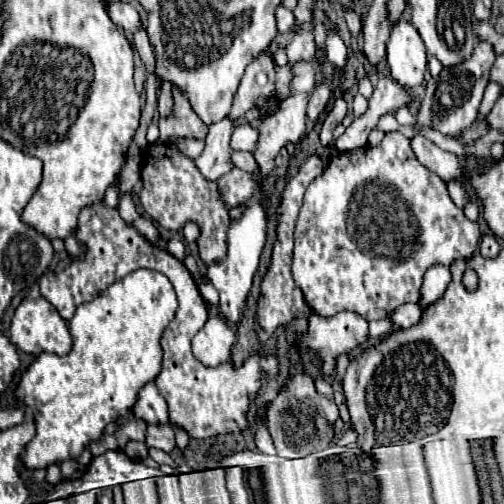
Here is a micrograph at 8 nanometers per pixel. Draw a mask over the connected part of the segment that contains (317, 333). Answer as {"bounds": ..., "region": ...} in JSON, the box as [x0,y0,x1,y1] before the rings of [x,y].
{"bounds":[295,312,367,378],"region":[[[341,312],[341,314],[335,314],[333,318],[321,318],[317,314],[311,314],[307,318],[307,330],[295,334],[295,348],[309,350],[311,356],[319,362],[321,374],[327,378],[335,374],[335,356],[349,352],[365,342],[367,342],[367,322],[353,312]]]}

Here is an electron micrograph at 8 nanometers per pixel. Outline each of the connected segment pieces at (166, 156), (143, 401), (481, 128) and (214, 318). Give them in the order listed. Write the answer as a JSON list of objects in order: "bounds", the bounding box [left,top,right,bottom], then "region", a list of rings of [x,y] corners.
[{"bounds":[141,84,227,266],"region":[[[173,84],[171,92],[173,110],[167,118],[159,118],[159,140],[147,148],[147,158],[141,170],[141,206],[163,230],[181,228],[185,222],[195,222],[201,230],[199,256],[209,266],[217,264],[221,260],[221,252],[227,250],[227,208],[217,190],[217,182],[203,178],[195,166],[195,160],[185,156],[175,144],[179,138],[207,136],[207,124],[193,112],[185,92],[179,86]]]},{"bounds":[133,382,169,424],"region":[[[153,382],[145,384],[137,392],[137,402],[133,404],[133,416],[145,424],[169,424],[167,402],[161,398]]]},{"bounds":[461,120,489,142],"region":[[[485,120],[483,122],[473,122],[473,126],[465,132],[465,134],[461,134],[461,142],[473,142],[473,140],[477,140],[479,136],[483,136],[485,132],[489,130],[489,126],[485,124]]]},{"bounds":[193,276,235,366],"region":[[[207,276],[199,280],[199,292],[209,302],[209,318],[205,326],[193,338],[193,354],[205,366],[219,366],[229,360],[231,346],[235,344],[235,332],[219,316],[219,294]]]}]

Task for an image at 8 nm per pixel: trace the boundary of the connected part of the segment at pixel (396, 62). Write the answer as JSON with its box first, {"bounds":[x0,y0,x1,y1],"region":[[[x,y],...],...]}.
{"bounds":[387,20,427,88],"region":[[[399,20],[387,42],[387,64],[391,68],[391,78],[405,88],[415,88],[423,84],[423,74],[427,70],[425,44],[417,32],[417,28]]]}

